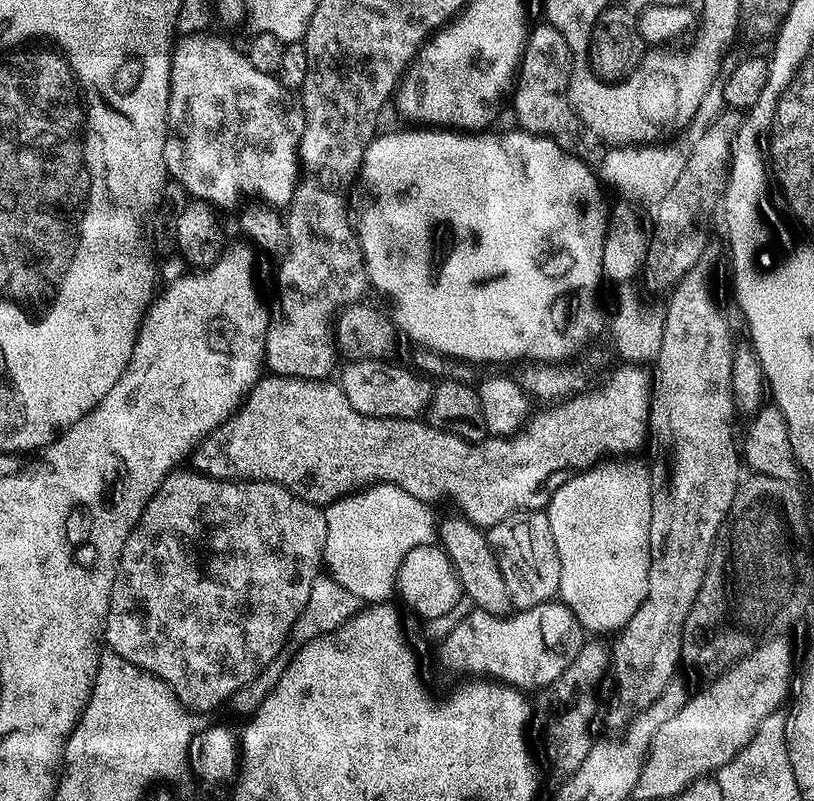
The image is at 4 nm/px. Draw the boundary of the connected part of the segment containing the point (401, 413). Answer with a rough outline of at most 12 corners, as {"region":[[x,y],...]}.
{"region":[[383,360],[338,372],[358,414],[415,420],[433,381]]}

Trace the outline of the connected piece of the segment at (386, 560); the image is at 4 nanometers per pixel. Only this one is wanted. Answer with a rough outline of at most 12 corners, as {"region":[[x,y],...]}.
{"region":[[375,483],[323,509],[323,567],[369,605],[438,540],[423,500]]}

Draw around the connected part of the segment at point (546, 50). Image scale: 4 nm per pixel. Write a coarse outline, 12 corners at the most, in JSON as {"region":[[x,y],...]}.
{"region":[[552,24],[527,33],[511,93],[523,131],[575,153],[573,53]]}

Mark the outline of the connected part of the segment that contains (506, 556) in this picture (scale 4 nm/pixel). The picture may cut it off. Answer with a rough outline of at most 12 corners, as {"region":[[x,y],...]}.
{"region":[[547,511],[514,512],[486,537],[513,609],[557,599]]}

